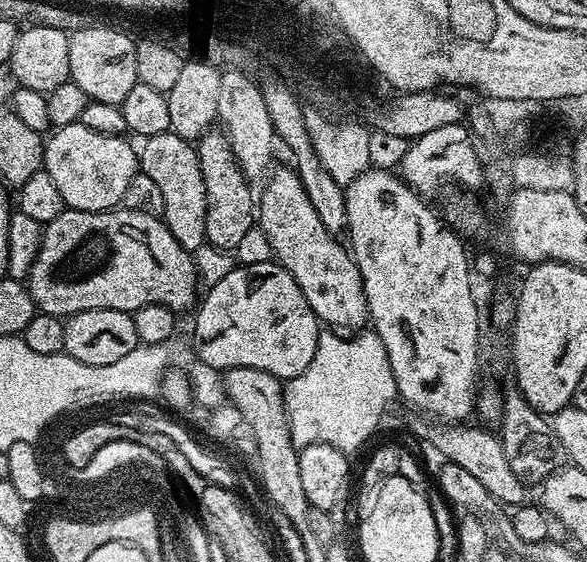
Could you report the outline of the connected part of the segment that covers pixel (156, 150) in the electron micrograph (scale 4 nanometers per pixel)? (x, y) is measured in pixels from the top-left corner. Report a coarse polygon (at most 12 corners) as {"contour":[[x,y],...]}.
{"contour":[[146,136],[139,171],[161,188],[169,233],[205,237],[205,177],[194,142]]}

